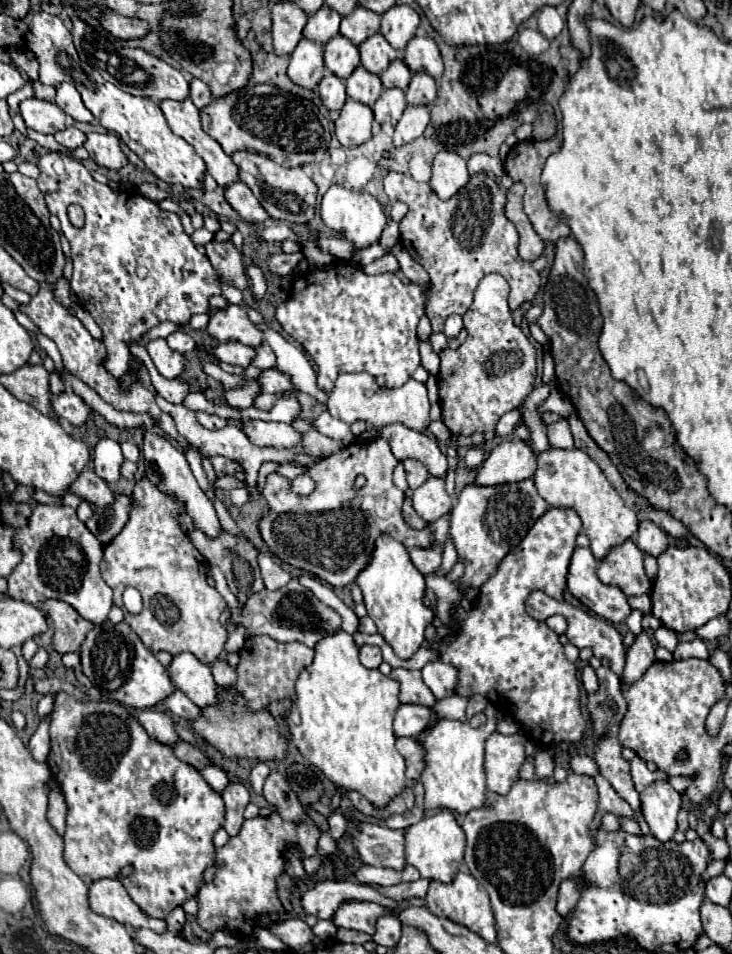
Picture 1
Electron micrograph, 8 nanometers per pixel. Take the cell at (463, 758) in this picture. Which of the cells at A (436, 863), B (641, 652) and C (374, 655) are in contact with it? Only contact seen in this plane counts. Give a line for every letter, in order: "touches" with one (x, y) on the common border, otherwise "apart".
A: touches (446, 808)
B: apart
C: apart

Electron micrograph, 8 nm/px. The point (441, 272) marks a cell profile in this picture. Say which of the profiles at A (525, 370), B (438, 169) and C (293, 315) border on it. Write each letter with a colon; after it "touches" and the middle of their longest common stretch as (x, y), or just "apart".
A: touches (479, 283)
B: touches (452, 196)
C: touches (426, 300)

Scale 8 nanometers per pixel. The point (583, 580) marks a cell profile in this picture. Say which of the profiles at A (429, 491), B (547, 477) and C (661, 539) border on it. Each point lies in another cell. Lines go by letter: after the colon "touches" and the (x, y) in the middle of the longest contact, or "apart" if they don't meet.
A: apart
B: touches (593, 554)
C: apart

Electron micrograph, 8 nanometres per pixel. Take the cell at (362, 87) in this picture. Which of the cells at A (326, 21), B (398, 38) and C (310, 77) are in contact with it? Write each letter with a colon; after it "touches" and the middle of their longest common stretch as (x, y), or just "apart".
A: apart
B: apart
C: apart

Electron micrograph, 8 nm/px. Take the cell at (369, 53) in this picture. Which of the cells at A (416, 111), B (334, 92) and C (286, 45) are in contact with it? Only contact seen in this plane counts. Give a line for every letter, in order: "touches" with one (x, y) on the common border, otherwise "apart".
A: apart
B: apart
C: apart

